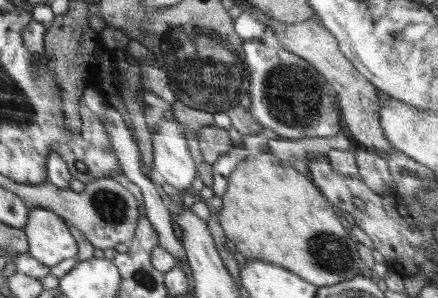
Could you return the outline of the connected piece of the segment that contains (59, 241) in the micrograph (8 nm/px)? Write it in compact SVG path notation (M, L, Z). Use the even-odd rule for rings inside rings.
M34 208L22 230L26 233L30 256L47 267L78 254L76 240L68 232L68 222L50 209Z

